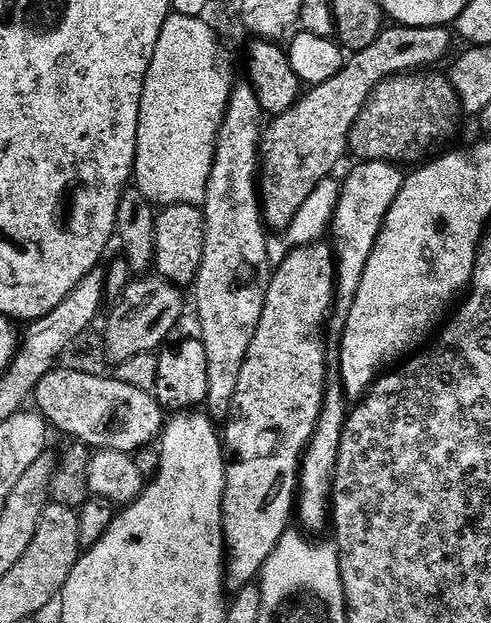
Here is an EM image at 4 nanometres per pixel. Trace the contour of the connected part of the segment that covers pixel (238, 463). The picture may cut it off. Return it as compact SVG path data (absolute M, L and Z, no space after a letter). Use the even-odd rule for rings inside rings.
M320 246L296 247L288 251L288 256L283 261L278 261L274 269L271 284L268 286L267 297L265 298L264 313L261 314L260 324L257 326L253 336L252 345L249 346L244 366L241 367L241 374L237 380L237 390L234 404L231 405L227 432L225 428L225 448L229 453L229 463L227 465L227 489L223 495L223 538L225 541L225 580L228 585L232 584L232 589L238 590L256 579L262 573L263 564L274 548L281 542L283 537L288 535L291 520L293 524L293 513L297 508L297 493L299 490L299 469L304 451L308 443L315 434L315 428L319 425L319 419L323 414L323 402L327 395L327 344L323 341L323 327L327 324L327 315L331 308L337 304L337 264L333 259L333 252L330 247L319 248Z

